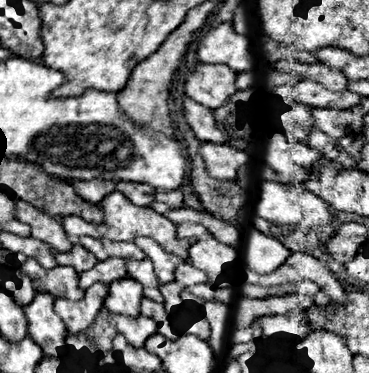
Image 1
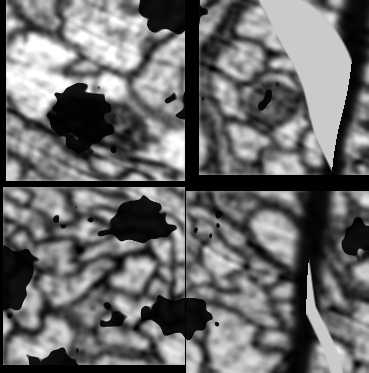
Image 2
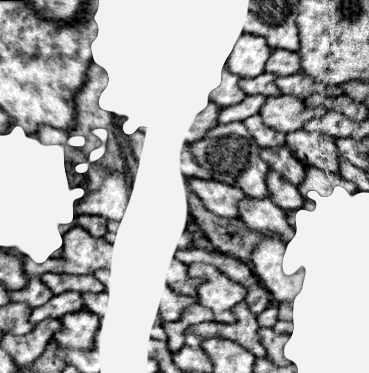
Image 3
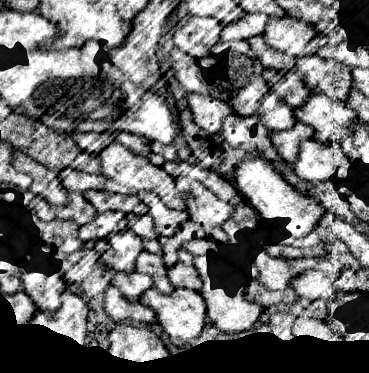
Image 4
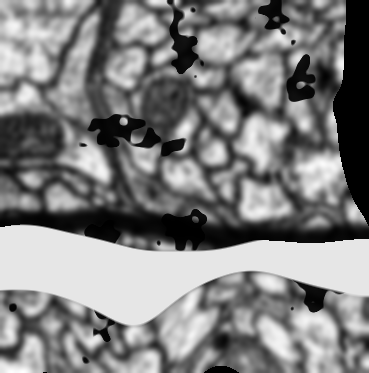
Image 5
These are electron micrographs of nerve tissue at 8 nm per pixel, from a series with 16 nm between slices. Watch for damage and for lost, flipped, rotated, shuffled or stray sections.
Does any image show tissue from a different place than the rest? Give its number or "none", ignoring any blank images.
none

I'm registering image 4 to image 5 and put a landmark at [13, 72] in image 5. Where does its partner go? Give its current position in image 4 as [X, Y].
[83, 32]

